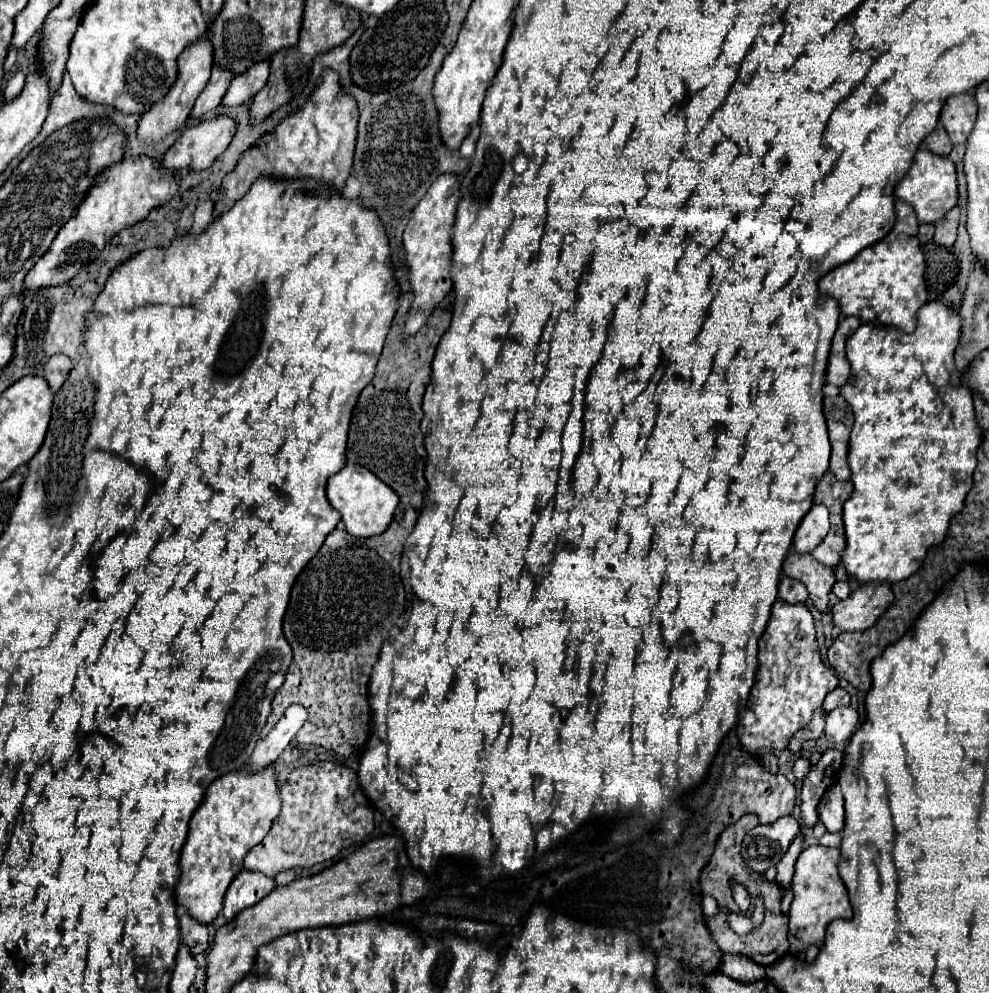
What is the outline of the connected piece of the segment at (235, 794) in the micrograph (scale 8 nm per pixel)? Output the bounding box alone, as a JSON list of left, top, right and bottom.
[175,765,281,923]

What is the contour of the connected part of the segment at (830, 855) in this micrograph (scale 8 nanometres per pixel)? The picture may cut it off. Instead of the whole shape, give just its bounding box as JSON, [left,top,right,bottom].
[789,845,853,955]

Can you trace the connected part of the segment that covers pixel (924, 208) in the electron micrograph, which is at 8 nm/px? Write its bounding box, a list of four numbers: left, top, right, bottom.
[895,147,957,223]

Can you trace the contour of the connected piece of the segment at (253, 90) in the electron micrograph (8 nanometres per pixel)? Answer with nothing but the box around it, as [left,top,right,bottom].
[223,61,269,107]

